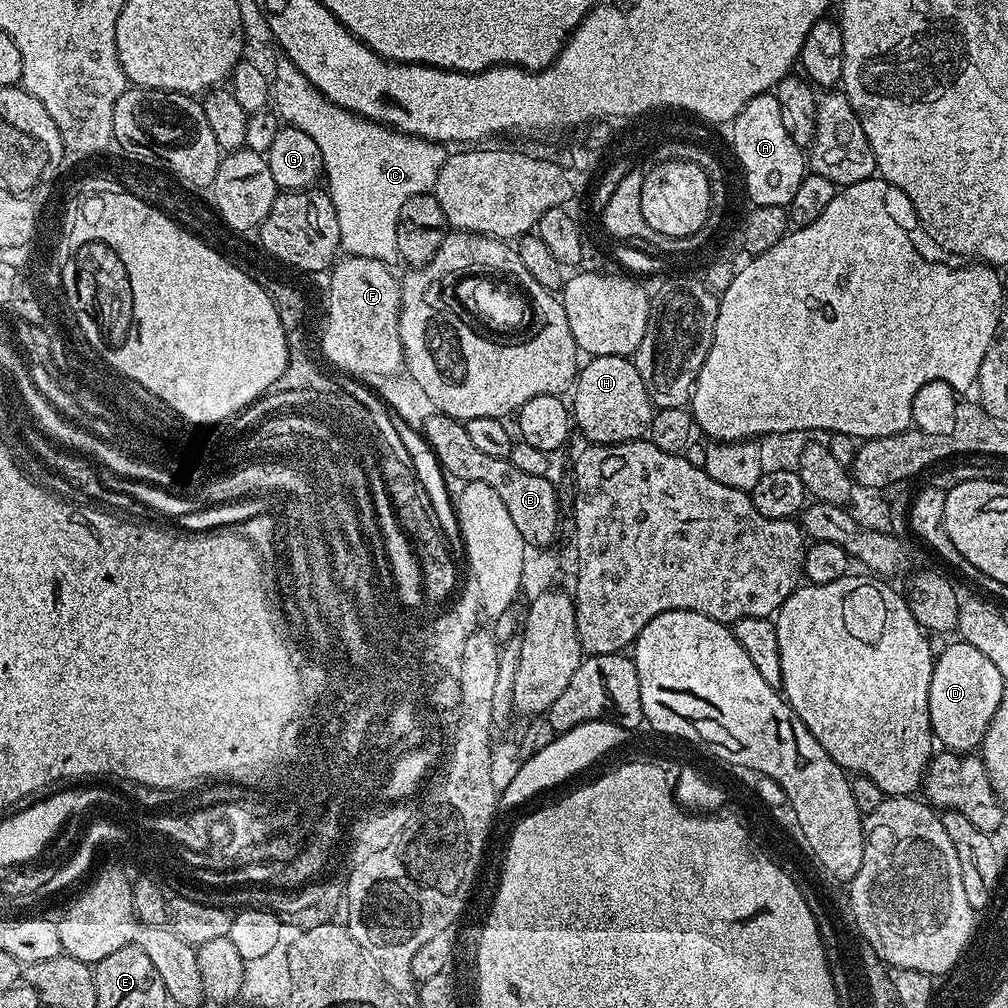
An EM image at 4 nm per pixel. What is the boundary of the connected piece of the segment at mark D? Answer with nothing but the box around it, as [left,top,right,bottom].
[930,642,1006,754]

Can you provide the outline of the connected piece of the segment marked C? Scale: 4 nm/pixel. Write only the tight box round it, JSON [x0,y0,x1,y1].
[270,58,446,265]

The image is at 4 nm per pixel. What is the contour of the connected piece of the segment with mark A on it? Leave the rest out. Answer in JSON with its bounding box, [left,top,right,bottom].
[731,92,806,206]

